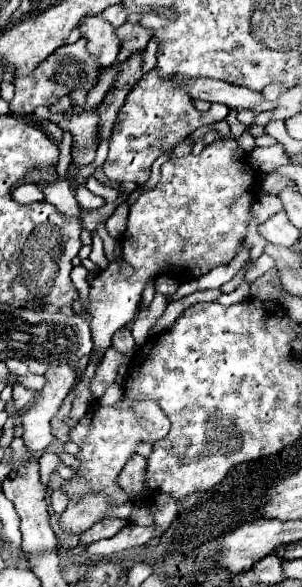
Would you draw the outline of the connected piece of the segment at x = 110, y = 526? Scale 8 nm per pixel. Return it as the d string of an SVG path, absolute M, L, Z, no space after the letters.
M109 517L109 519L105 519L105 521L95 523L91 529L87 529L87 531L81 535L79 543L81 543L81 545L89 545L89 543L93 543L93 541L99 541L99 539L105 539L105 537L113 537L117 531L121 531L121 529L127 527L127 525L129 525L127 519Z

